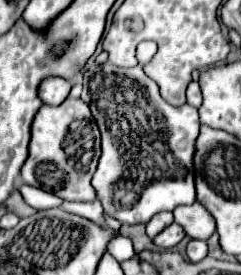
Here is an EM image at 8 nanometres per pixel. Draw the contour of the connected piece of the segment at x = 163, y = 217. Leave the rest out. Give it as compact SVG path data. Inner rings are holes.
M163 211L157 213L149 223L147 223L147 235L149 237L157 237L165 227L169 227L173 223L173 213L171 211Z

